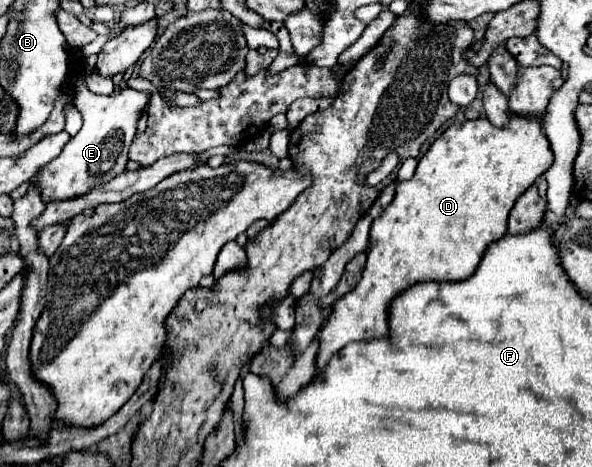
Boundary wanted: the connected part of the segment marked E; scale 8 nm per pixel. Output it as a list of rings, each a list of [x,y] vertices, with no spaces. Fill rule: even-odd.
[[[80,73],[76,77],[74,91],[74,105],[80,109],[84,125],[62,149],[62,153],[34,175],[34,181],[38,183],[36,187],[40,189],[44,203],[82,197],[100,183],[108,183],[116,175],[124,173],[128,163],[128,149],[136,135],[138,113],[146,107],[150,99],[148,91],[136,91],[130,87],[120,89],[108,97],[96,95],[86,85],[86,73]]]

